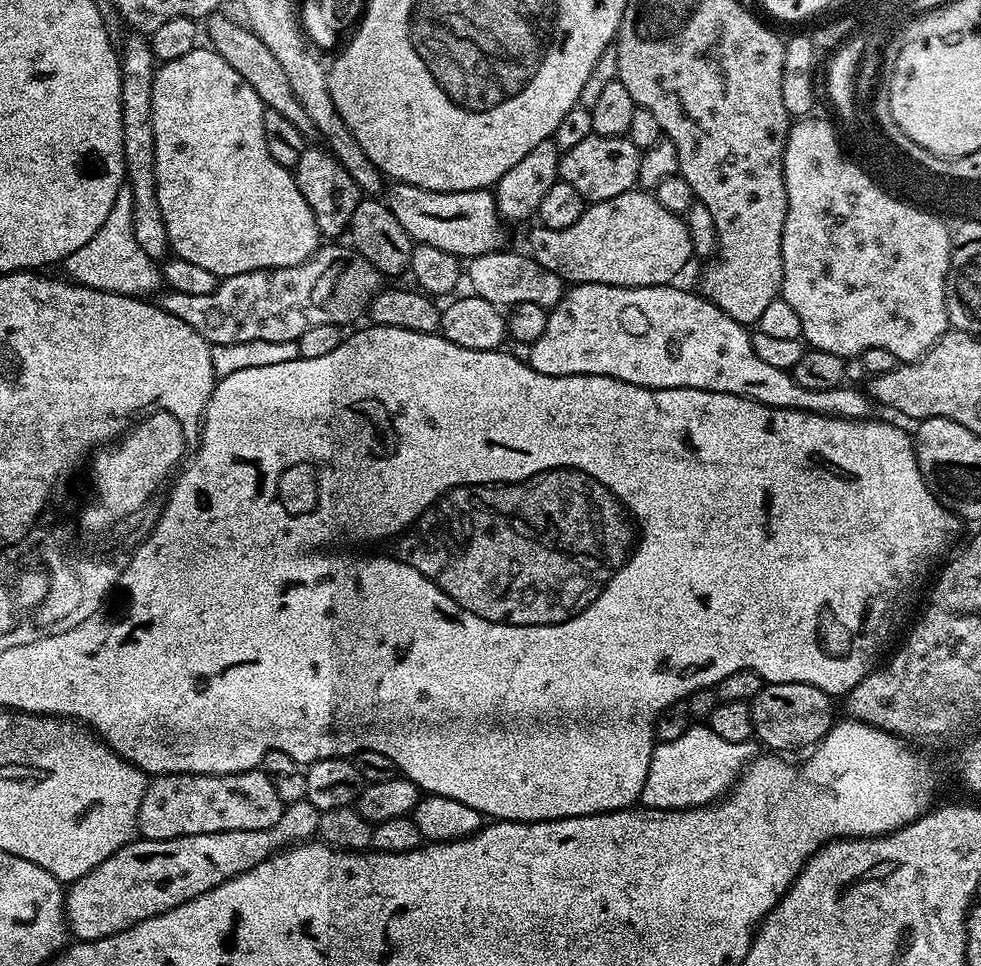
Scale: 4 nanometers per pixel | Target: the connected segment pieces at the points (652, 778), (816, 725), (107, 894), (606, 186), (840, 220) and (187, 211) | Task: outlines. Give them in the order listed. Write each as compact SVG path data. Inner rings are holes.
M693 726L682 734L682 738L674 738L674 742L659 742L653 747L650 758L650 770L646 770L646 786L642 786L639 803L645 808L670 810L671 808L702 808L706 804L719 801L735 785L736 777L748 767L757 755L758 748L752 742L726 742L726 738L718 738L714 730L707 726Z
M802 682L765 683L760 693L750 702L755 739L768 747L765 749L776 754L789 754L788 752L796 752L799 748L811 749L832 729L832 704L833 697L827 692L806 686Z
M305 798L287 805L280 821L266 830L194 834L169 840L133 839L132 843L122 846L117 852L110 854L110 858L106 858L106 862L94 866L94 870L90 870L90 874L82 874L82 878L67 885L66 923L68 931L77 941L113 936L146 918L154 918L166 910L174 910L178 906L182 906L182 902L190 902L190 898L198 898L198 894L206 894L210 890L214 890L214 886L258 866L258 862L269 860L281 848L311 841L317 832L316 807Z
M593 134L582 138L578 146L567 149L561 155L559 179L574 186L574 190L578 190L578 194L582 194L585 201L595 202L614 198L637 187L641 155L641 149L634 147L625 137Z
M821 119L811 120L807 121L809 122L808 129L805 127L794 138L787 136L784 147L784 181L788 195L788 209L782 230L784 277L780 287L780 296L786 302L790 302L794 314L798 314L798 322L802 322L802 339L809 349L826 351L845 358L851 358L851 356L858 358L866 350L881 348L890 350L890 354L894 354L897 361L917 360L919 356L926 355L950 328L946 310L946 278L952 261L953 233L948 226L938 222L936 215L920 216L920 212L908 212L908 208L900 208L900 204L893 203L887 196L881 195L876 188L872 187L872 184L869 184L865 176L861 175L860 171L841 159L836 148L836 141L832 139L832 132L826 130L824 122Z
M197 46L190 54L182 54L180 58L165 60L156 69L156 77L152 83L152 121L154 122L154 170L156 171L156 189L158 190L158 210L162 214L162 222L166 226L168 247L179 259L190 262L194 266L202 266L202 270L210 270L218 278L246 274L250 270L266 270L267 268L285 268L298 266L306 262L321 247L322 237L314 214L302 198L302 192L296 185L296 177L289 169L283 168L274 158L270 158L270 150L266 146L264 134L264 103L254 94L250 82L226 62L211 47Z

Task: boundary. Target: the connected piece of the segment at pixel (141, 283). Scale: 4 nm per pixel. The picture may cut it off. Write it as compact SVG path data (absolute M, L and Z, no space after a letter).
M125 186L118 190L106 222L98 229L98 234L86 242L86 246L74 250L62 262L67 279L73 284L81 284L94 290L113 292L137 298L151 297L151 292L159 293L162 288L162 272L157 261L152 260L134 238L134 198L131 188Z

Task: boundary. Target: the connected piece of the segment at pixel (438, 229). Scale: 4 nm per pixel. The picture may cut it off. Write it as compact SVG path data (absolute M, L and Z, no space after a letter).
M395 181L387 187L386 203L415 243L435 246L461 258L499 251L505 245L504 226L499 219L496 197L489 189L432 191Z

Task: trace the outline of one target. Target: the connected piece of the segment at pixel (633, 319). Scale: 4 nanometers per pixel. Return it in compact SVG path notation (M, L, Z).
M609 284L571 285L561 300L551 307L542 338L538 338L538 342L531 344L532 353L528 363L531 364L535 372L543 376L609 376L643 388L692 388L695 392L721 392L722 394L750 398L754 402L762 402L767 408L797 408L799 412L813 412L819 416L837 416L843 420L867 420L873 415L874 404L867 391L860 389L859 392L858 389L848 388L848 386L818 389L806 389L800 386L792 377L791 371L783 372L778 370L778 366L769 366L768 363L762 362L762 358L758 358L758 354L754 354L752 332L745 325L734 322L734 318L730 318L730 314L723 312L717 304L710 302L702 294L697 294L695 291L693 291L694 293L687 292L684 288L676 287L672 284L659 284L645 288L619 288Z

